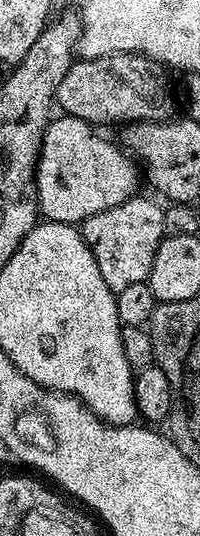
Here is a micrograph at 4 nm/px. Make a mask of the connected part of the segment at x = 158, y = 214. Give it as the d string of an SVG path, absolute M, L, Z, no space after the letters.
M137 195L128 201L118 203L118 207L98 211L98 215L90 215L79 226L80 236L90 247L90 255L94 255L98 271L102 271L102 279L106 279L106 287L110 287L110 291L114 294L131 287L133 283L148 280L154 267L154 255L166 236L165 206L159 200L151 201L144 196Z

